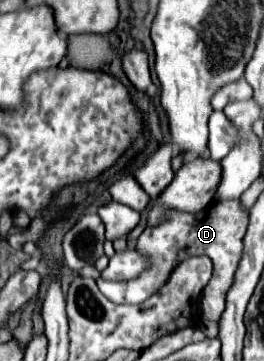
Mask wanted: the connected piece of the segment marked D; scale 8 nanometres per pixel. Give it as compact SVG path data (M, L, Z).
M214 201L208 209L200 213L168 213L160 227L146 227L137 240L136 249L145 254L150 261L150 268L144 271L136 281L104 281L98 279L100 291L116 303L142 303L156 289L162 289L172 275L172 269L180 265L180 261L192 255L208 255L213 263L211 285L202 292L198 305L199 316L206 321L218 323L220 313L226 305L228 289L232 287L232 277L236 275L236 265L240 265L240 257L244 251L242 237L248 227L248 213L240 201Z

